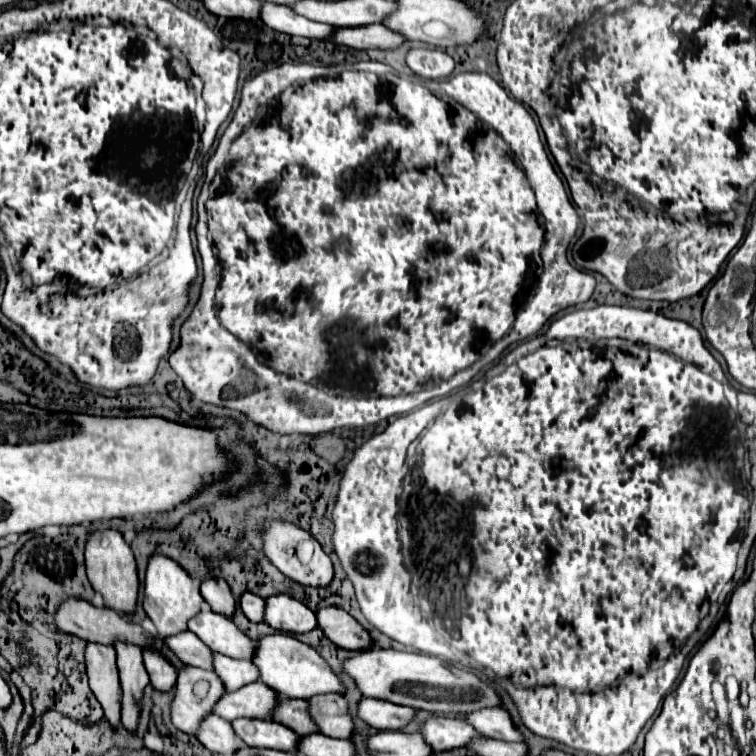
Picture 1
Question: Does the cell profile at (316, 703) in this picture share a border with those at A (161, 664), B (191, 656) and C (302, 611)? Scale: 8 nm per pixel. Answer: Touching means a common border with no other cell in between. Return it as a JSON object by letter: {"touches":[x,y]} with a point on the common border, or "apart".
{"A":"apart","B":"apart","C":"apart"}

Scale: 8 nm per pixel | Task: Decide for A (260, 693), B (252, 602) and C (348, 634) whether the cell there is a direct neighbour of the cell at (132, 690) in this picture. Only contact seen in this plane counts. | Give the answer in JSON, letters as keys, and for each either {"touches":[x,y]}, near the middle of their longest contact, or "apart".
{"A":"apart","B":"apart","C":"apart"}

